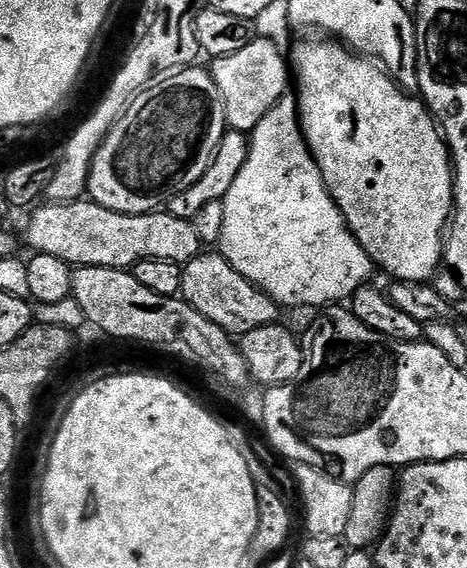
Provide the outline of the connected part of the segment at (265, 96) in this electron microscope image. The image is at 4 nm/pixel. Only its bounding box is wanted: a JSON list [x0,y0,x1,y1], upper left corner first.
[210,37,290,133]

